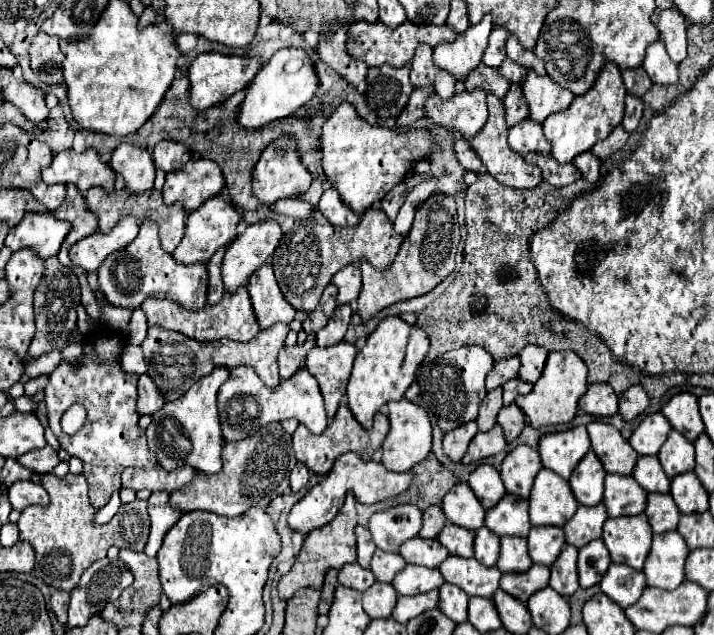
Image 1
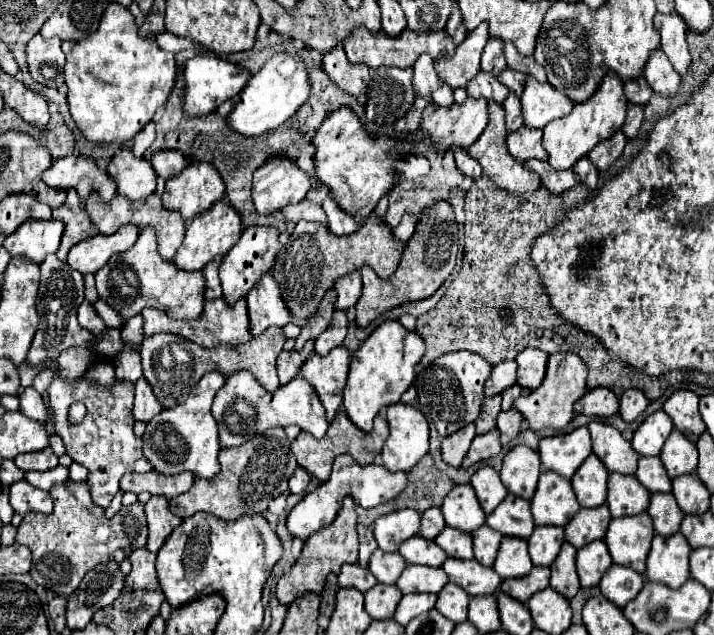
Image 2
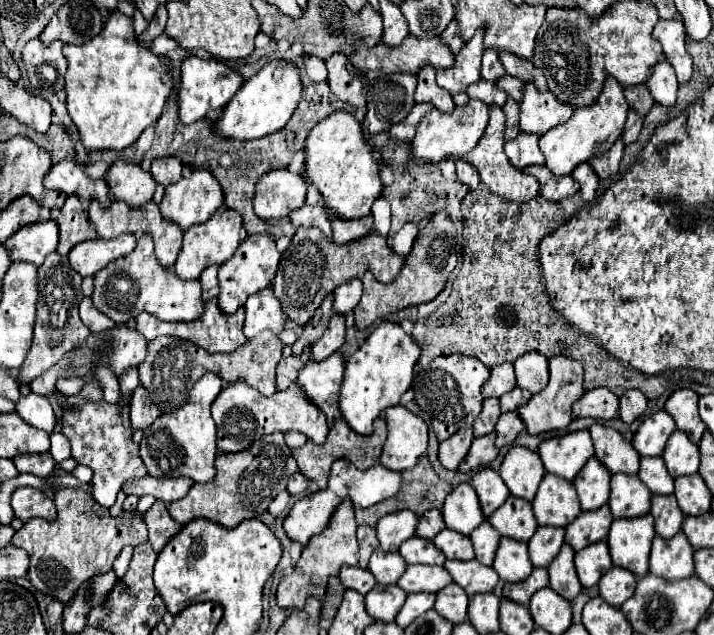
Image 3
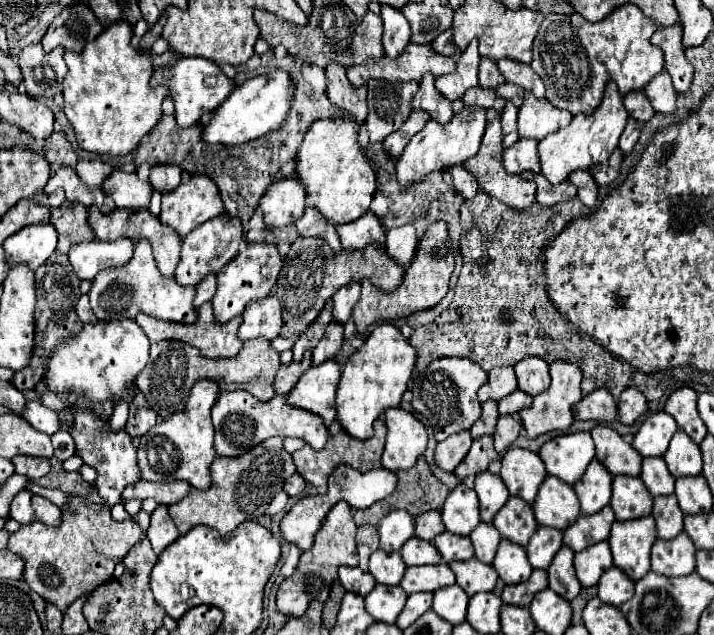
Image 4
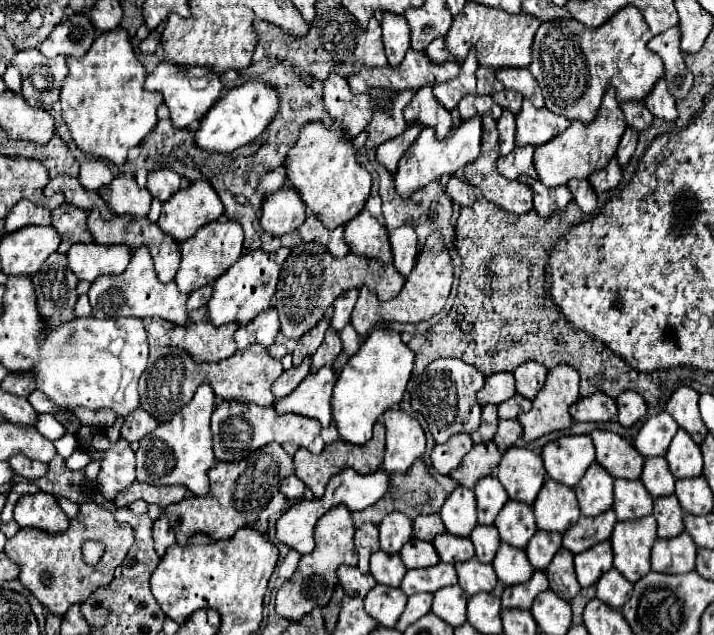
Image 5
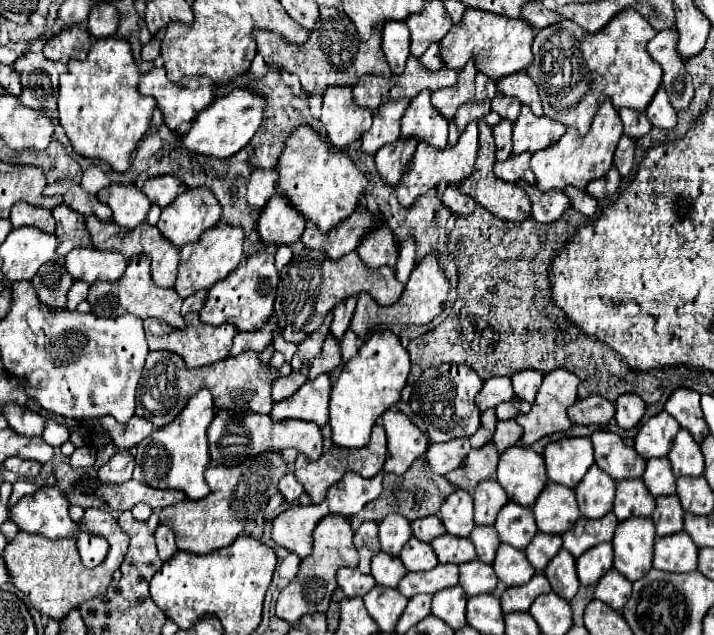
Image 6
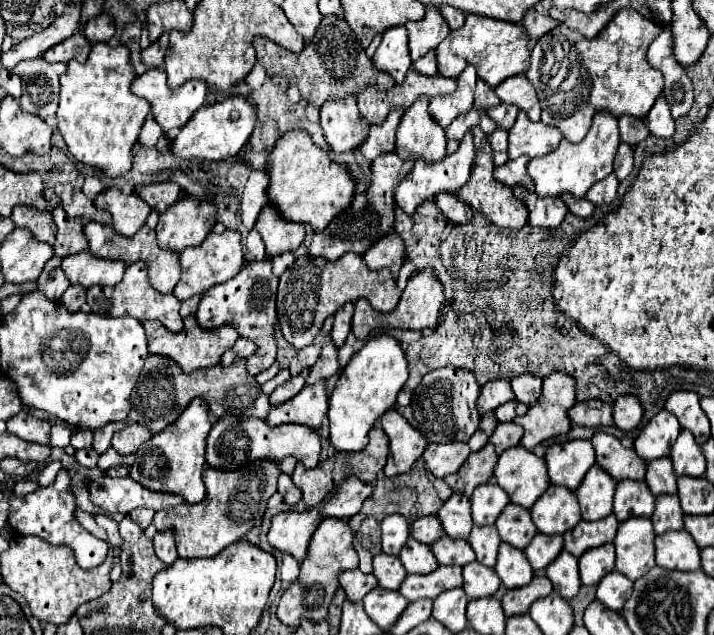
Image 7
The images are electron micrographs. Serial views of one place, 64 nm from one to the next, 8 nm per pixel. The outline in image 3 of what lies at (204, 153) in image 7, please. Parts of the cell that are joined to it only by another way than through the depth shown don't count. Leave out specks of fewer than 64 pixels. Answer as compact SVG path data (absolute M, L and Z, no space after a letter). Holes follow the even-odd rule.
M282 58L270 60L256 76L246 80L236 96L226 104L224 116L216 122L216 132L236 140L254 140L286 126L302 98L302 78L296 64Z

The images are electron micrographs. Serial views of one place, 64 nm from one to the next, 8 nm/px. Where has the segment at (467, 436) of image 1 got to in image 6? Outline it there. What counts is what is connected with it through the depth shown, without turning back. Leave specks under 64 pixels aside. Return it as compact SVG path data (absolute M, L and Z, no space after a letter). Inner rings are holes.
M452 438L444 444L430 444L430 448L426 452L426 460L436 474L444 476L462 464L462 460L470 452L470 448L472 446L470 446L468 438Z

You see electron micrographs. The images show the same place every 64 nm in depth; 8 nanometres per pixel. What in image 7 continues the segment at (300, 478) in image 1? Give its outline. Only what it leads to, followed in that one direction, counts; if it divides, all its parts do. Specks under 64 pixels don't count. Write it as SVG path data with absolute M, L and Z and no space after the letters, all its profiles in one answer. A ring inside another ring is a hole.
M288 474L280 476L280 480L278 480L278 492L284 496L284 502L288 502L288 504L296 504L302 498L300 488L292 482L292 476L288 476Z

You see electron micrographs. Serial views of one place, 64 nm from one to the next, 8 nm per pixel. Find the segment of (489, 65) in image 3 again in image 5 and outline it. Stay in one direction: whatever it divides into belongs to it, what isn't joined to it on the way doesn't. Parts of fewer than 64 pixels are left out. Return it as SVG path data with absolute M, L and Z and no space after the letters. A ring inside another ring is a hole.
M480 66L476 70L476 78L478 78L478 94L494 94L494 92L502 90L502 88L496 88L496 86L500 86L500 82L496 78L496 72L488 66Z

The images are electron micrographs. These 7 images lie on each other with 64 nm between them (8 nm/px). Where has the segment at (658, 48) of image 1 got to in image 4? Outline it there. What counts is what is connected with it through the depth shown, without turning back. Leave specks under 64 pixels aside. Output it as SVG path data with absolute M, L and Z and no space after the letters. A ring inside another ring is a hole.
M666 68L648 82L644 92L650 98L656 112L662 114L676 112L676 90L672 86L672 76L668 76Z

